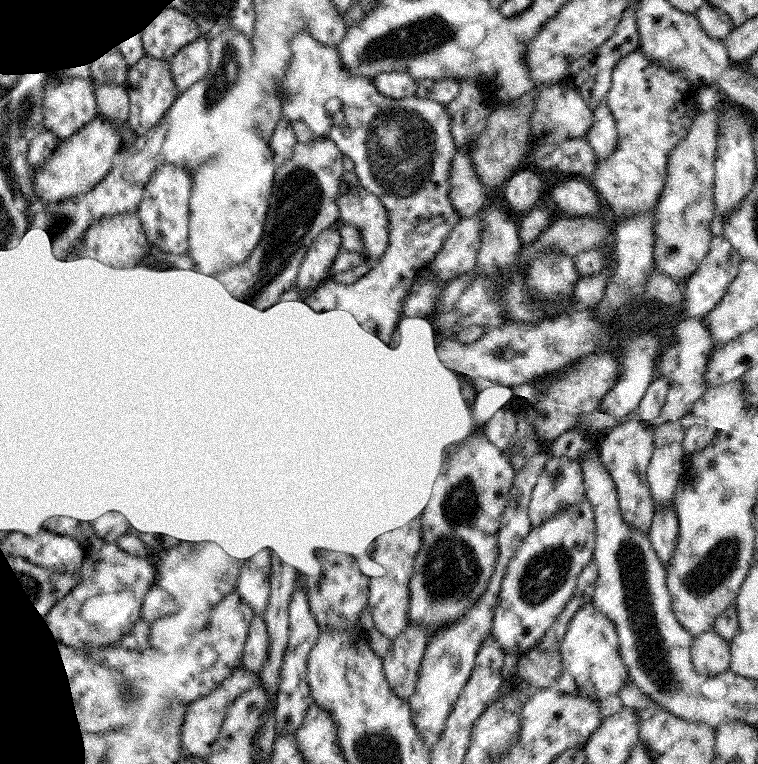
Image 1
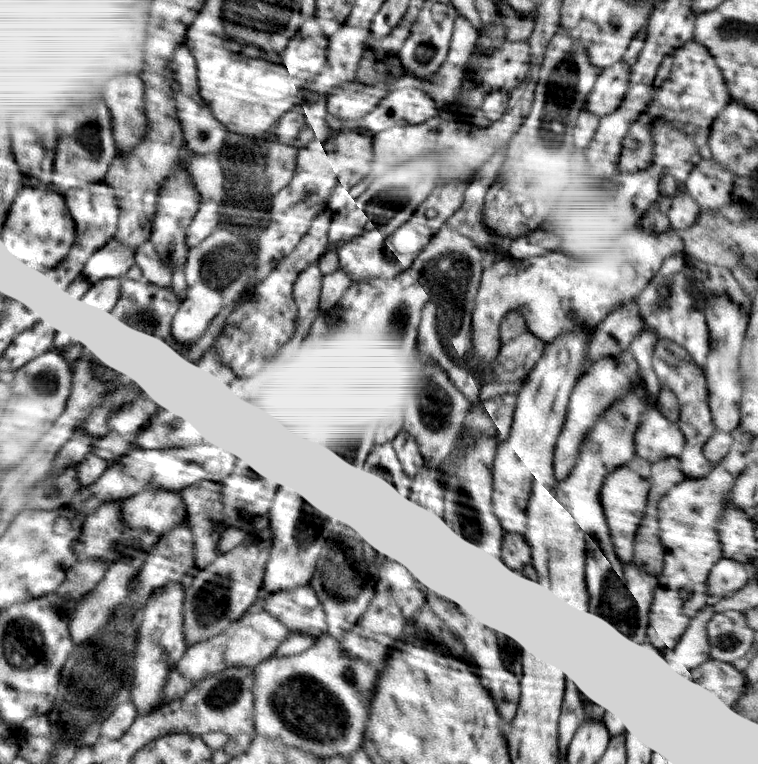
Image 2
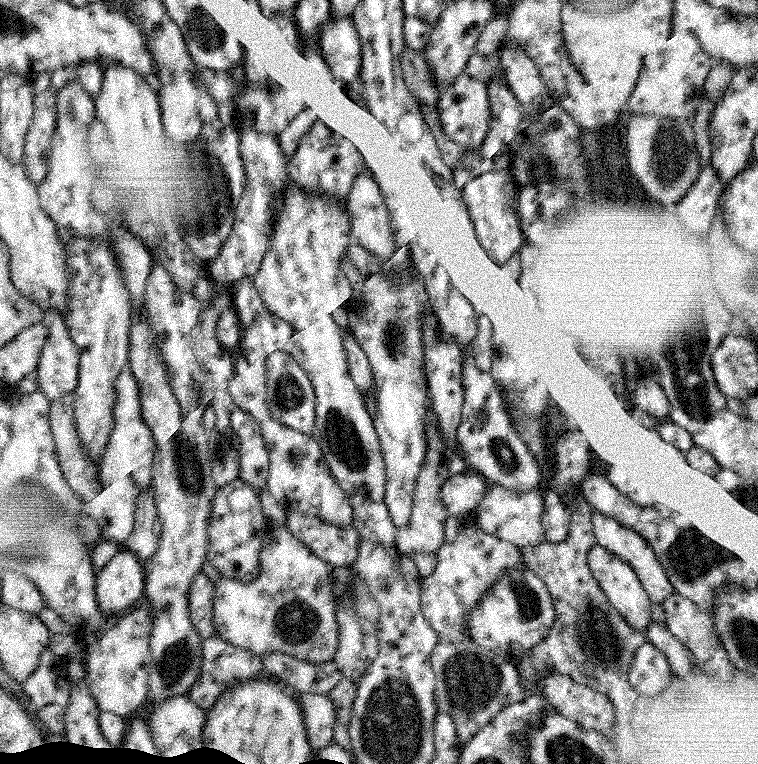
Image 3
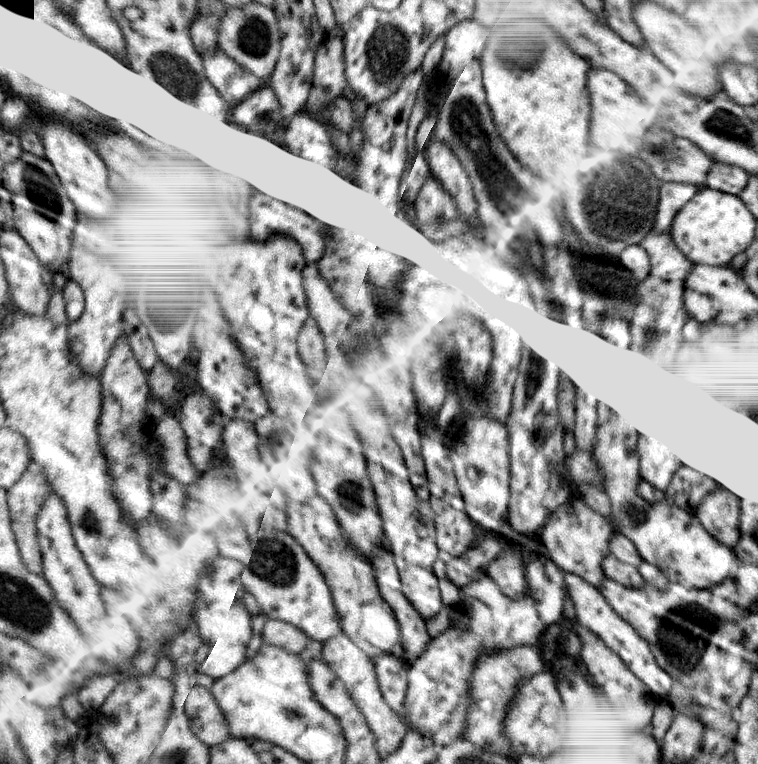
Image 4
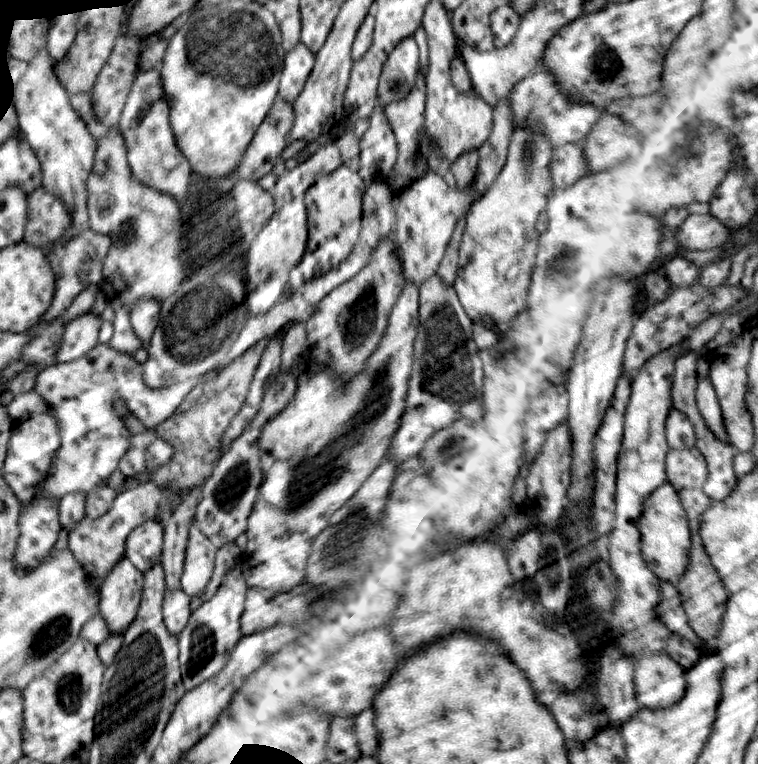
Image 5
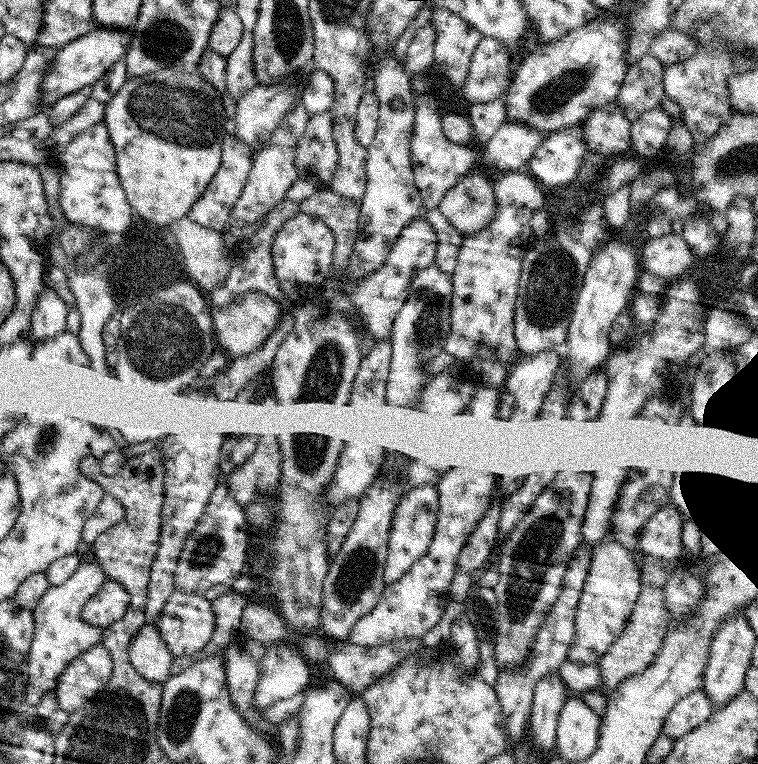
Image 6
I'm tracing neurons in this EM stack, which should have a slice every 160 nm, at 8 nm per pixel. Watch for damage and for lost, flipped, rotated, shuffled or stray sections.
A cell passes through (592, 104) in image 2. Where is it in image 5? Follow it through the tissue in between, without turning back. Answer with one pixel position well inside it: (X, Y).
(615, 139)

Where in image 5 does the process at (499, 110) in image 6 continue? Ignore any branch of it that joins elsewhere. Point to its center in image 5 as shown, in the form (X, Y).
(491, 76)

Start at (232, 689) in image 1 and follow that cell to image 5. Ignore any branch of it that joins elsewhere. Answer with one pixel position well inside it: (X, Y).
(118, 602)

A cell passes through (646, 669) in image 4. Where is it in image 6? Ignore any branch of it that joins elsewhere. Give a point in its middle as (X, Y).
(61, 635)

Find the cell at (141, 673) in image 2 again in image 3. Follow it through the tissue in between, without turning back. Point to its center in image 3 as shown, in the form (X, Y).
(556, 520)

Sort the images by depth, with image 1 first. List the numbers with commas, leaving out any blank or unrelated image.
1, 4, 3, 6, 5, 2

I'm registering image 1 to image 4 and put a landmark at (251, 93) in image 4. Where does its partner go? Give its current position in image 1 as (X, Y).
(558, 161)

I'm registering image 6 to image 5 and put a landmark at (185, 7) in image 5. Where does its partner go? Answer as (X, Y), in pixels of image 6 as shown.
(120, 59)

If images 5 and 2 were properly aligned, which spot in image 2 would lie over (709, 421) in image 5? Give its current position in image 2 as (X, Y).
(709, 392)

